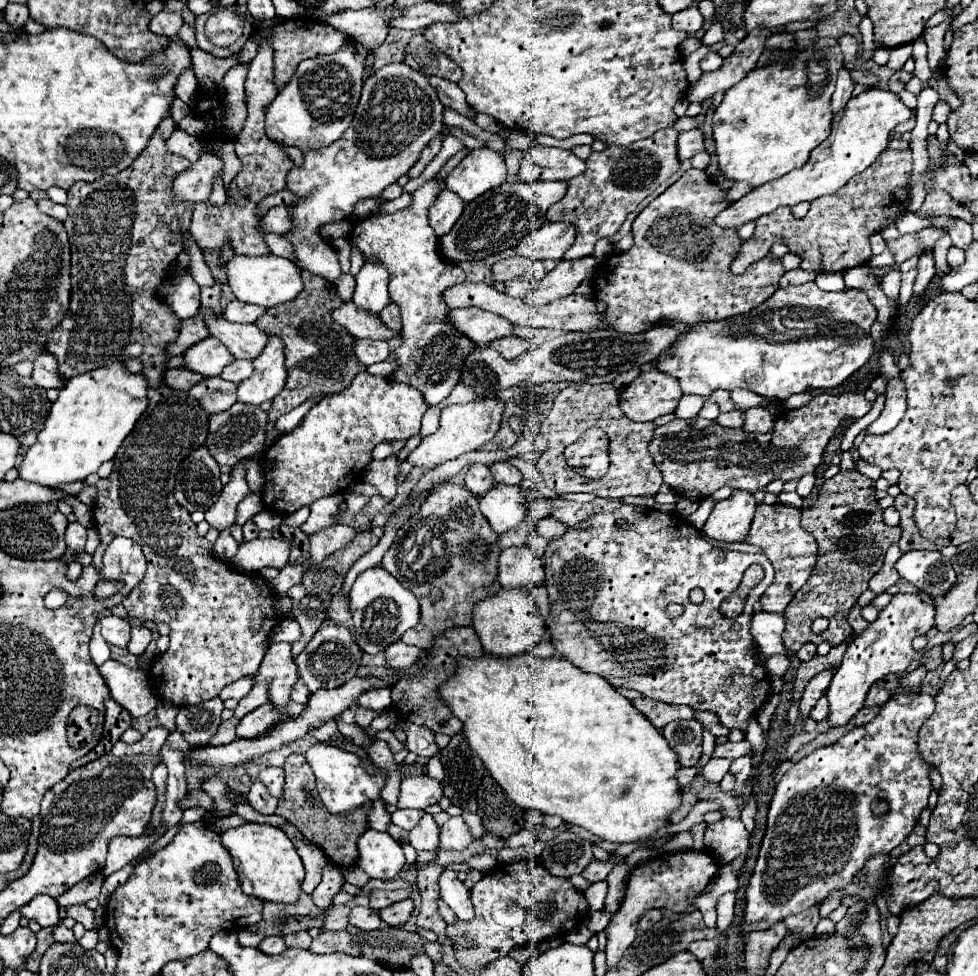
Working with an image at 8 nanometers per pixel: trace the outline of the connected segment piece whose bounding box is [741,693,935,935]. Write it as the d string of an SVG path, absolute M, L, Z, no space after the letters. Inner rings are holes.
M893 693L879 709L877 717L863 727L843 735L837 743L819 747L783 775L775 787L767 815L767 831L759 851L755 871L747 887L747 907L743 935L751 929L767 929L787 915L803 913L811 905L823 901L829 891L845 887L853 875L863 869L865 861L877 853L895 849L915 827L931 791L929 765L917 753L917 733L931 717L935 701L927 693ZM875 799L891 803L891 811L875 815L871 803Z

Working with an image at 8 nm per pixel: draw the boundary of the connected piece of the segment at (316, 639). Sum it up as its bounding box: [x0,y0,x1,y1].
[297,621,361,693]

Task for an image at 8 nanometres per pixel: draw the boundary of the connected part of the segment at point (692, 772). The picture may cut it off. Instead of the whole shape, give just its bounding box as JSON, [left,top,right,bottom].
[677,767,697,787]

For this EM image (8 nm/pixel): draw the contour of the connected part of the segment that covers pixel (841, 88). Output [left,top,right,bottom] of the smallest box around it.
[831,67,853,115]

